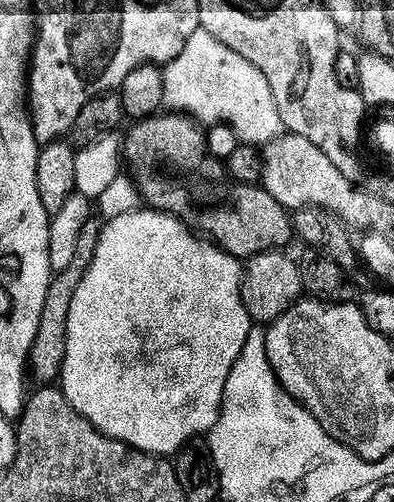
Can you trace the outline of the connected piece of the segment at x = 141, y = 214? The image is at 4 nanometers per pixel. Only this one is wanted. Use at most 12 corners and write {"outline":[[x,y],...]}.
{"outline":[[166,211],[104,220],[59,386],[173,457],[247,341],[242,260]]}

